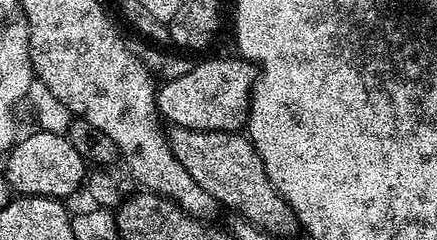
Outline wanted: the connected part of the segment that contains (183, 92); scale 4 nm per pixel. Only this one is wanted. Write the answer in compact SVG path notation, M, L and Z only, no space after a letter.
M240 56L198 61L187 76L170 78L160 87L157 96L160 117L166 123L188 130L240 131L249 121L253 87L258 77L254 63Z

